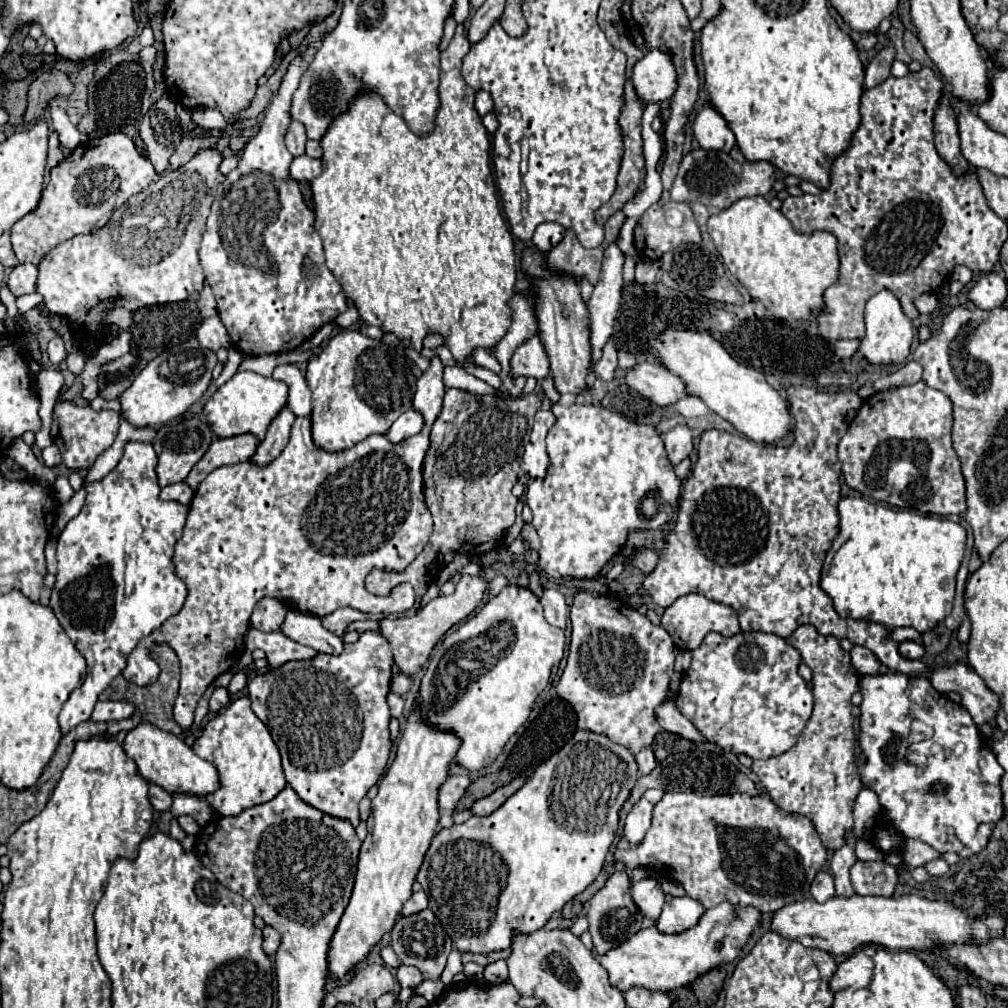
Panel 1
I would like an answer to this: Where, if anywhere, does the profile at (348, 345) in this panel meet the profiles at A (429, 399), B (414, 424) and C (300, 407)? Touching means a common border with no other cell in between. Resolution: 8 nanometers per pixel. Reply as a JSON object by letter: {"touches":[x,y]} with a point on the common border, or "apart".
{"A":{"touches":[414,392]},"B":{"touches":[396,419]},"C":{"touches":[306,382]}}

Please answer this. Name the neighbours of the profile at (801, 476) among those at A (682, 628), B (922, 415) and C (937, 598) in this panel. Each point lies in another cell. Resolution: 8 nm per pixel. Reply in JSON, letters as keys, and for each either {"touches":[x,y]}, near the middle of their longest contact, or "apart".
{"A":{"touches":[709,599]},"B":{"touches":[836,449]},"C":{"touches":[827,593]}}

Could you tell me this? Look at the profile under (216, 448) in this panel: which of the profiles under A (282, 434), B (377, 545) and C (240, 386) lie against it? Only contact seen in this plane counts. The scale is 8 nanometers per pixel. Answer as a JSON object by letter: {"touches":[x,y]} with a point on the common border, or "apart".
{"A":{"touches":[254,451]},"B":{"touches":[216,469]},"C":{"touches":[239,434]}}

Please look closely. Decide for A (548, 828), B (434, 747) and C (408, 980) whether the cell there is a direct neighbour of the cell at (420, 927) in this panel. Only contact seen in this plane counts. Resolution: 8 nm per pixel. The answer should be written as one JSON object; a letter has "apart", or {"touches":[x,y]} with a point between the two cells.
{"A":{"touches":[441,926]},"B":{"touches":[393,924]},"C":{"touches":[417,969]}}

